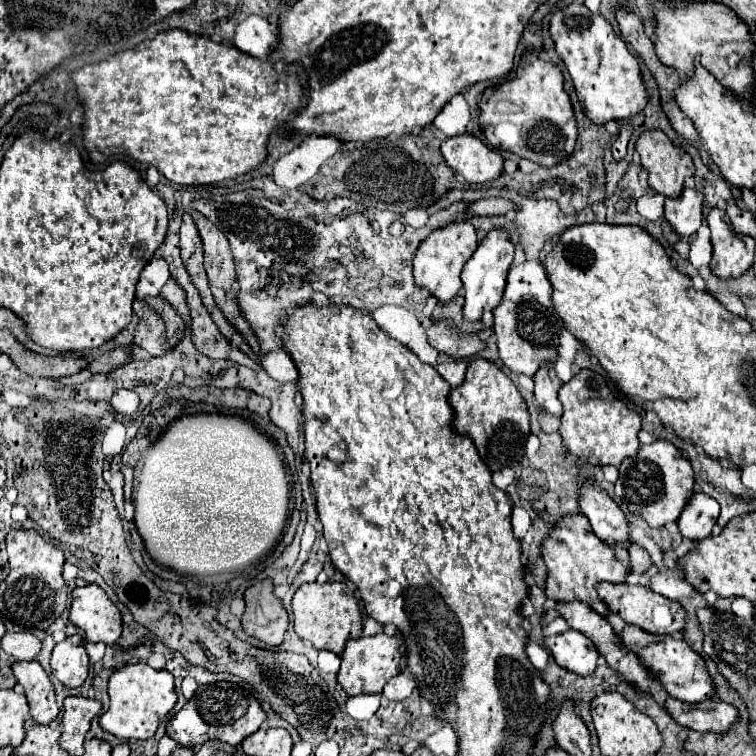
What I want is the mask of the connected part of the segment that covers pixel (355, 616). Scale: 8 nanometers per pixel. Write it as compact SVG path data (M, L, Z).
M304 583L294 599L292 599L292 613L294 613L294 631L300 639L310 641L316 649L330 649L334 653L342 653L346 641L358 639L362 635L362 613L360 605L354 597L354 587L350 583Z

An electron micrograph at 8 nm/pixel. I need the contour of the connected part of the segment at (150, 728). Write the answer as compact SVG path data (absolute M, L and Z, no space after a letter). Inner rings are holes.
M146 663L124 665L110 675L108 695L110 709L100 715L100 727L120 739L150 739L154 737L160 719L166 717L176 705L174 675L168 671L156 671Z

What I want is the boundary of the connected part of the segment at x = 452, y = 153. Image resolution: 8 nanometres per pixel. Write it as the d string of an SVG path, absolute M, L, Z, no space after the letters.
M464 133L450 137L440 145L440 149L448 165L458 171L466 183L484 185L502 175L504 157L498 151L486 147L474 135Z

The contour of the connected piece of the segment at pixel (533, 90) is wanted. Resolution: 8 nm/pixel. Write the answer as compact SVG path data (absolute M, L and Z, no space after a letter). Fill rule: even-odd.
M524 53L520 57L520 65L512 79L502 81L500 85L488 87L480 99L480 127L490 145L499 150L510 151L518 157L534 161L544 167L552 167L560 163L576 143L576 119L572 111L570 97L564 93L564 77L562 71L550 61L540 59L536 53Z

